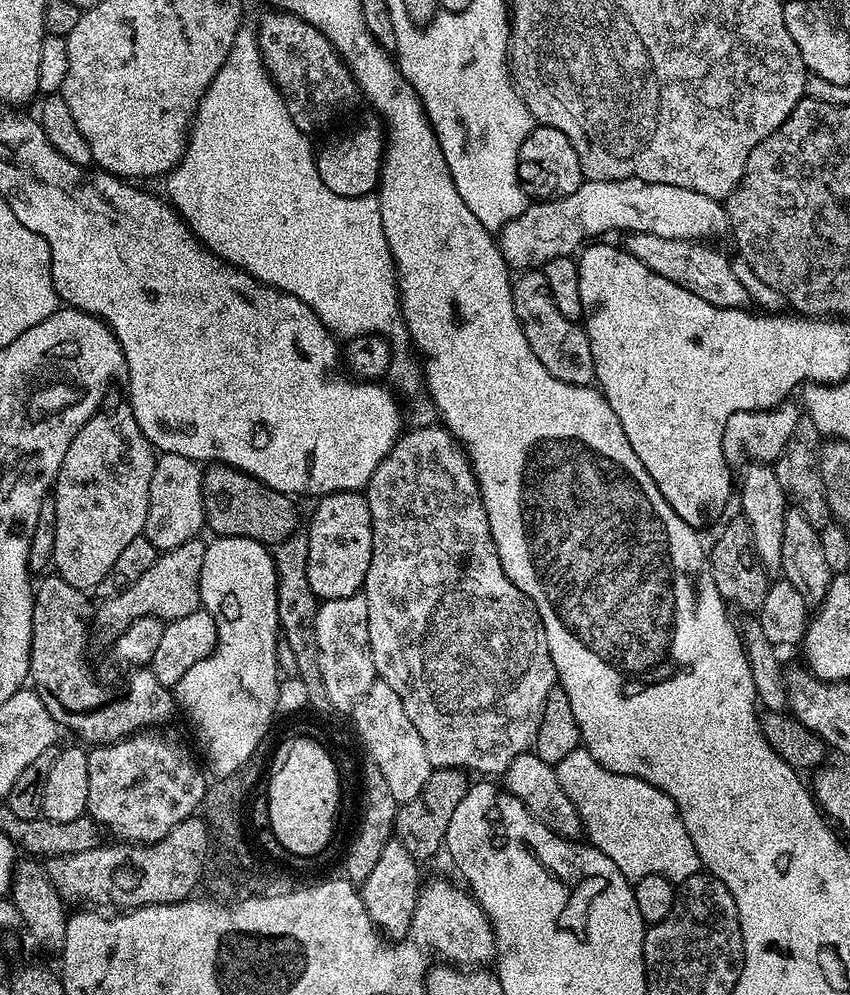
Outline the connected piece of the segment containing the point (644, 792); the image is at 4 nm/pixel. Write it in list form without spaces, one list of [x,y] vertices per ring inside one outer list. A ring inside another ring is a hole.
[[[583,746],[566,754],[554,767],[566,798],[578,810],[583,835],[622,870],[628,881],[661,876],[679,882],[701,871],[698,850],[694,850],[694,842],[690,842],[690,834],[686,834],[680,812],[668,793],[636,776],[606,770]]]

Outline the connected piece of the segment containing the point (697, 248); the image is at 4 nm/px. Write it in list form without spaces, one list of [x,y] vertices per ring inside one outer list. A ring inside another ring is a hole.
[[[634,232],[627,237],[626,250],[642,266],[654,270],[654,274],[662,274],[670,282],[690,290],[702,302],[710,302],[710,306],[719,308],[744,308],[749,303],[748,291],[742,282],[734,275],[732,260],[722,253],[715,252],[712,246],[694,240],[679,240],[678,238],[662,238],[658,234]]]

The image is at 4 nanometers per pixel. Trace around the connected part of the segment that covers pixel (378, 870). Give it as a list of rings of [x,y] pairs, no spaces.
[[[393,838],[382,846],[382,854],[378,854],[378,862],[374,870],[370,870],[370,878],[359,885],[358,891],[366,914],[376,925],[381,936],[395,942],[407,936],[412,925],[412,915],[420,897],[422,879],[420,880],[421,865],[402,846],[399,838]]]

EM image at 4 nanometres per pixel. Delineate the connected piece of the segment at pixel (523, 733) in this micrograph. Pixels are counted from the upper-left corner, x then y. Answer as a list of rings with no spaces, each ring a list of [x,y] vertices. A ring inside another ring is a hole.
[[[443,426],[416,428],[413,432],[405,431],[388,451],[386,458],[378,462],[378,470],[374,470],[370,482],[366,485],[366,495],[372,523],[372,553],[370,570],[366,570],[362,594],[368,607],[370,654],[374,658],[376,675],[402,700],[402,710],[406,710],[406,718],[414,724],[418,738],[422,738],[426,758],[431,762],[433,769],[458,768],[472,774],[481,772],[484,775],[481,777],[484,778],[499,777],[508,769],[510,762],[514,762],[514,758],[518,758],[524,752],[533,751],[538,738],[538,726],[542,722],[542,710],[546,706],[546,694],[550,694],[550,690],[557,687],[558,677],[554,662],[550,658],[546,630],[542,626],[542,618],[534,602],[523,596],[518,586],[514,586],[514,582],[510,582],[498,558],[486,506],[482,502],[472,463],[452,433]]]

